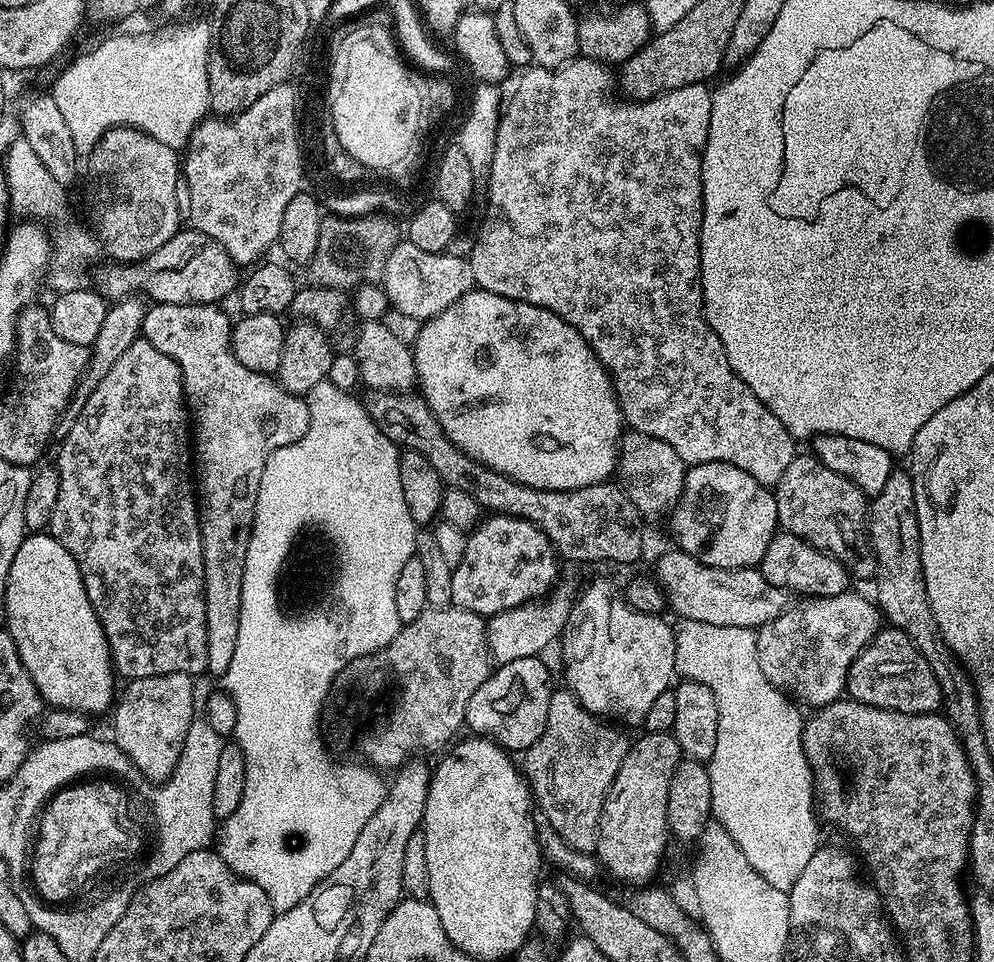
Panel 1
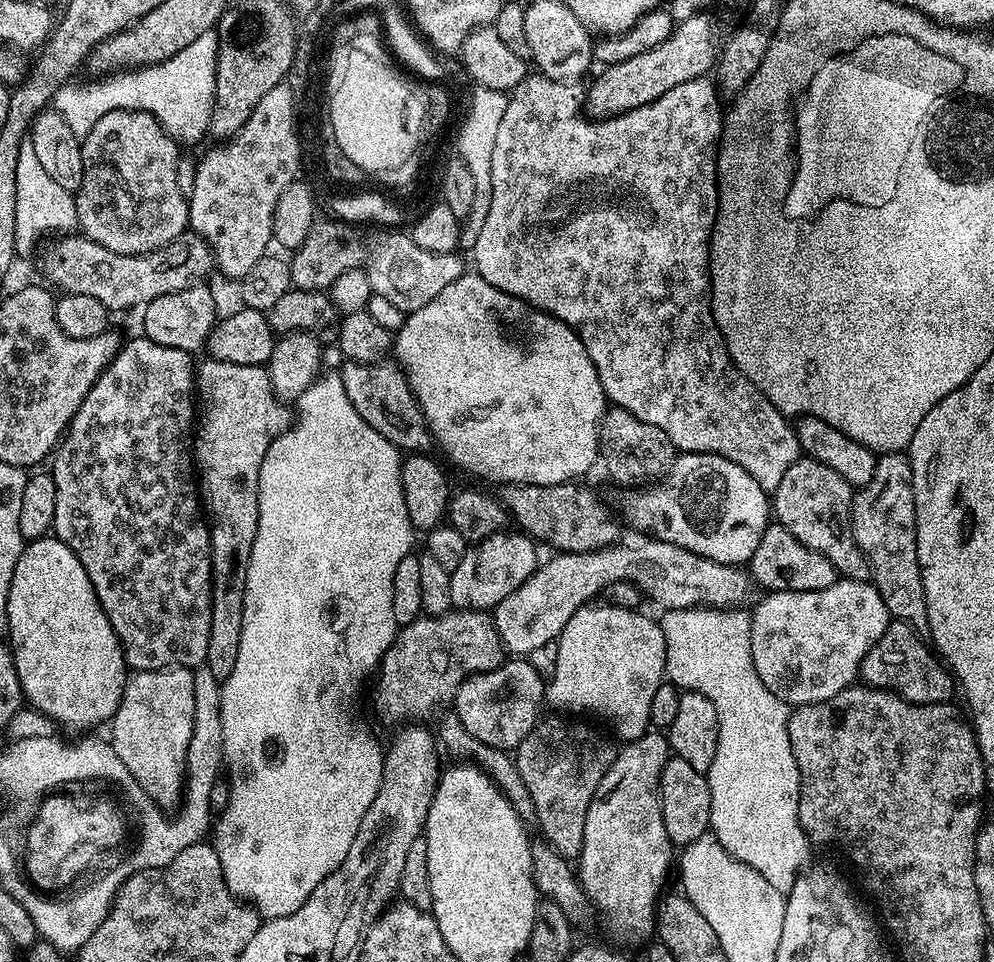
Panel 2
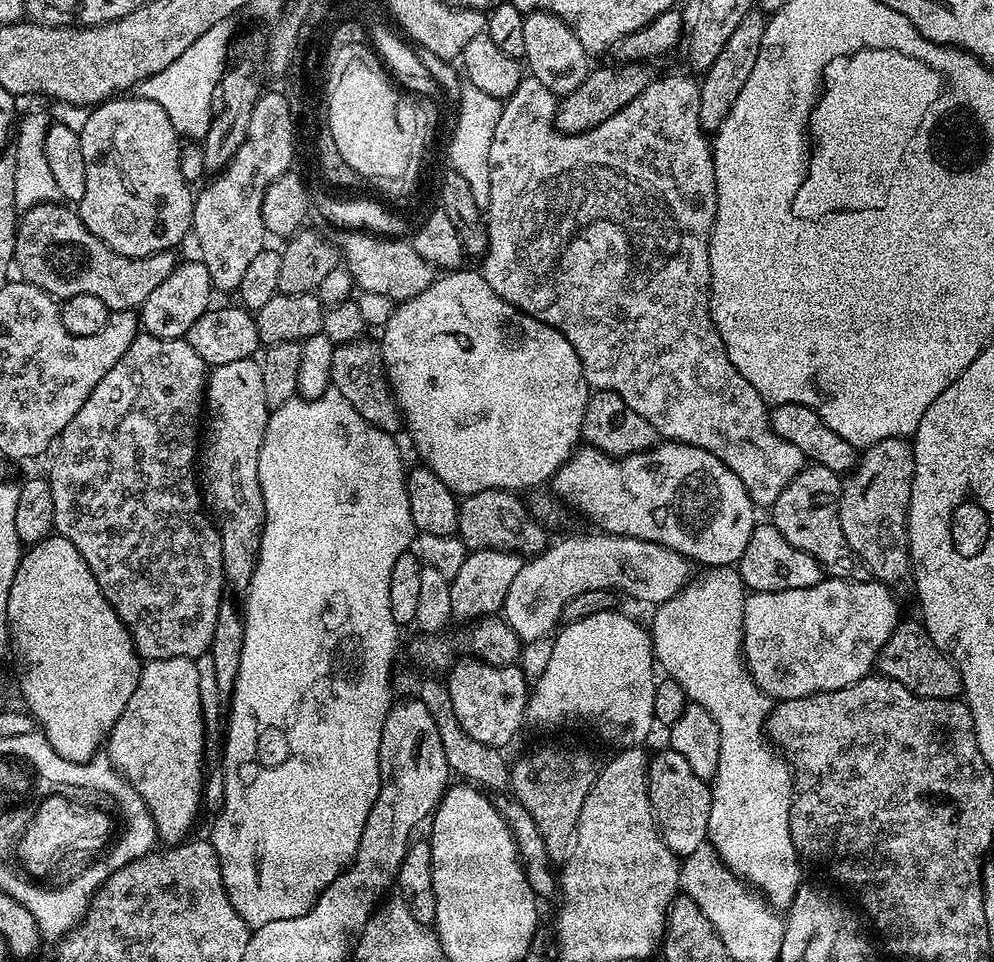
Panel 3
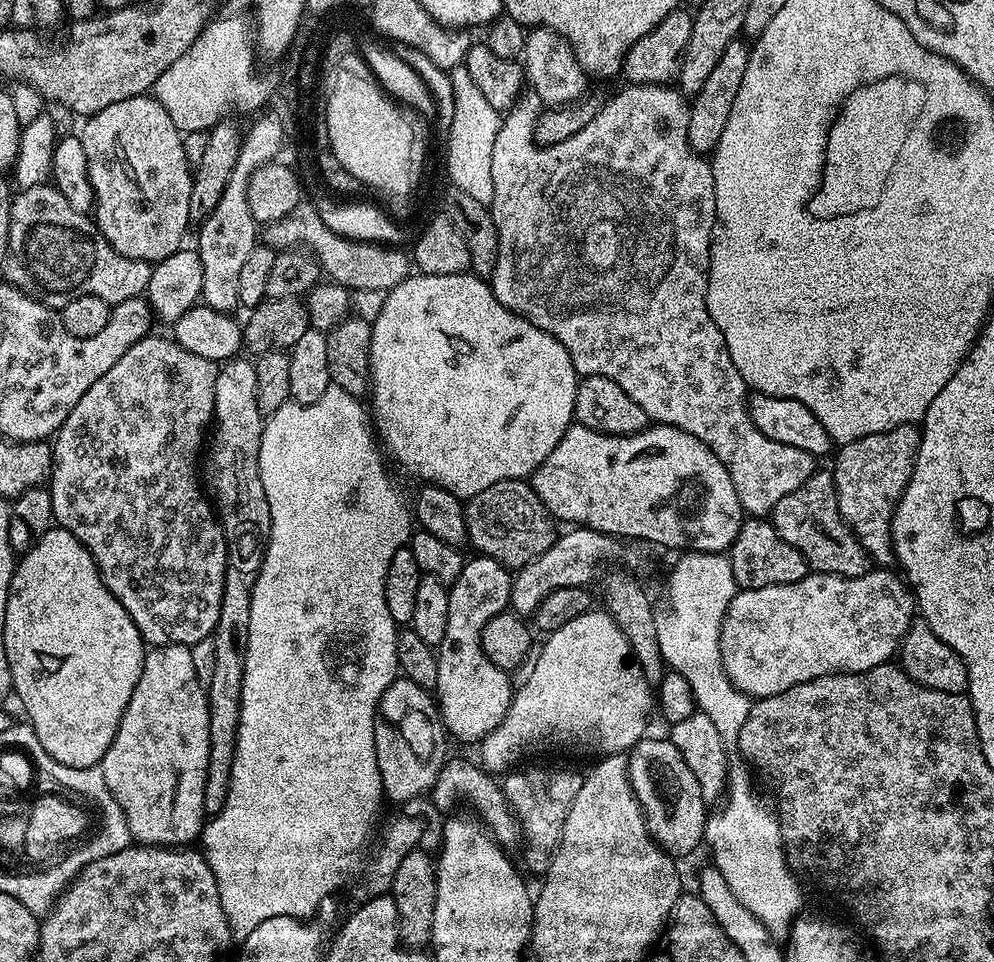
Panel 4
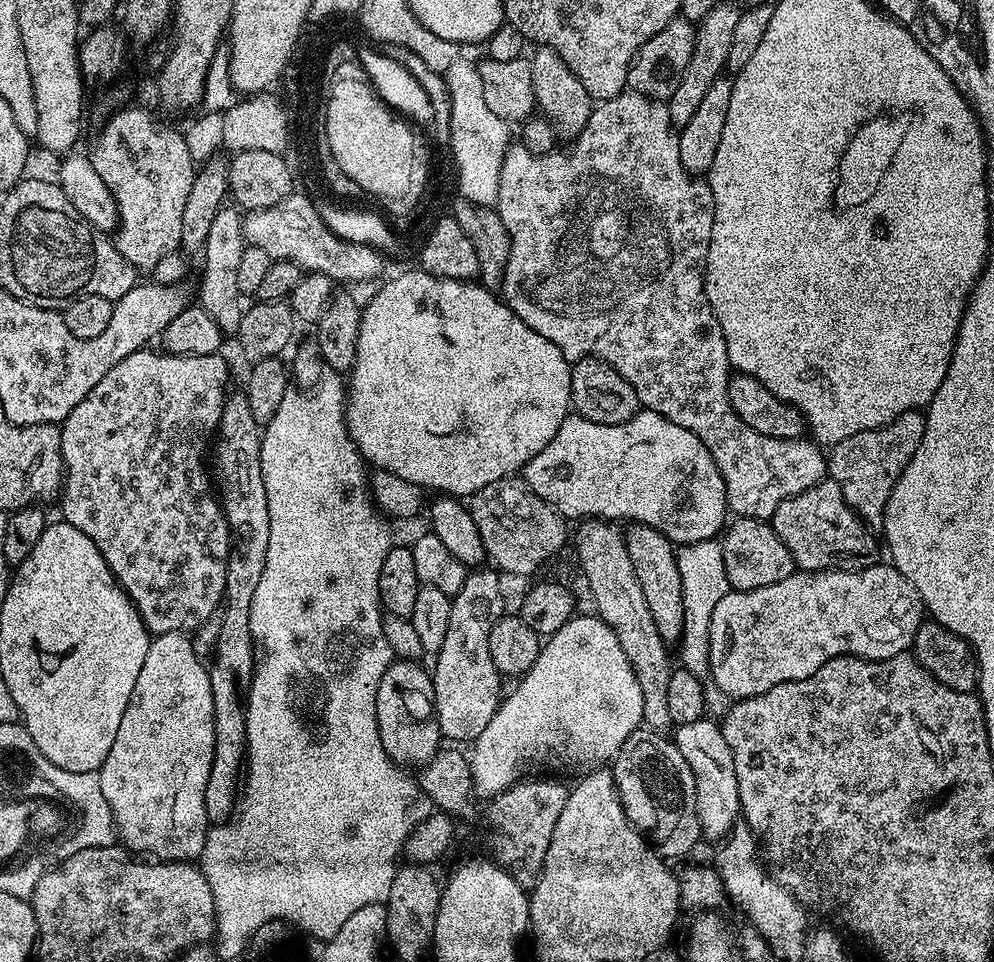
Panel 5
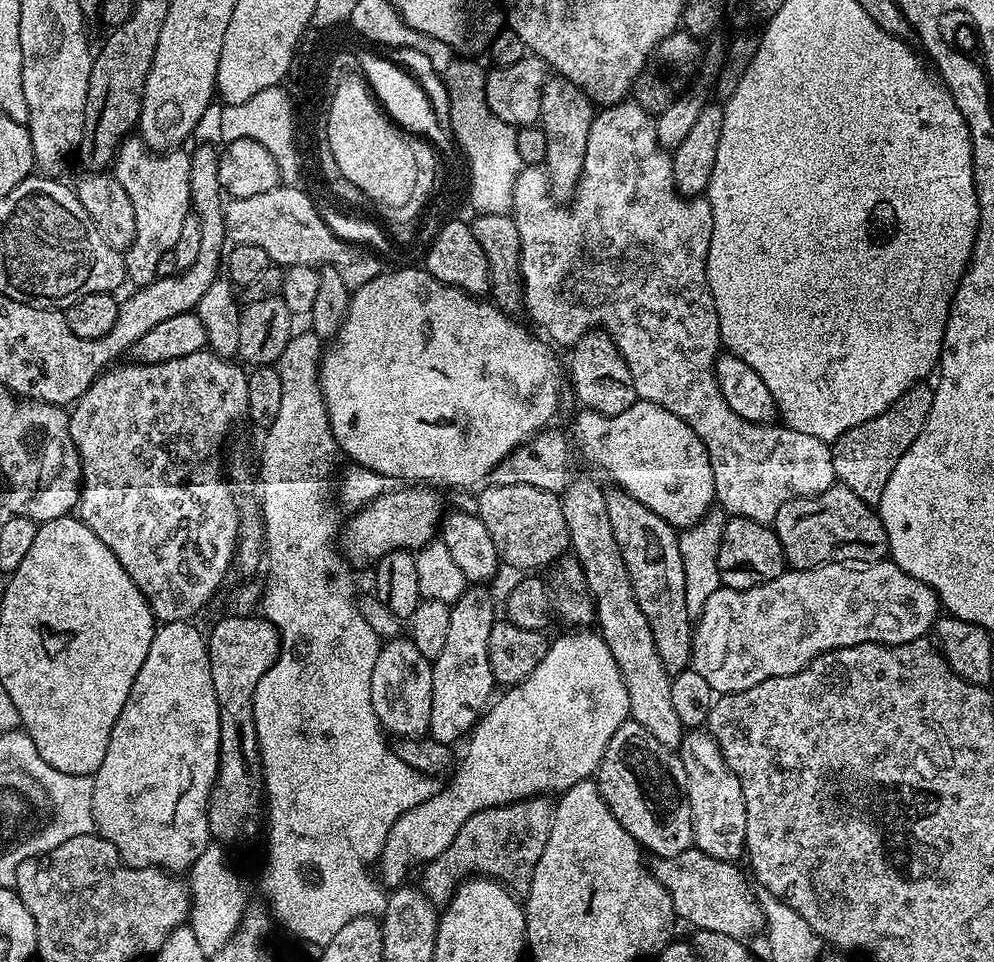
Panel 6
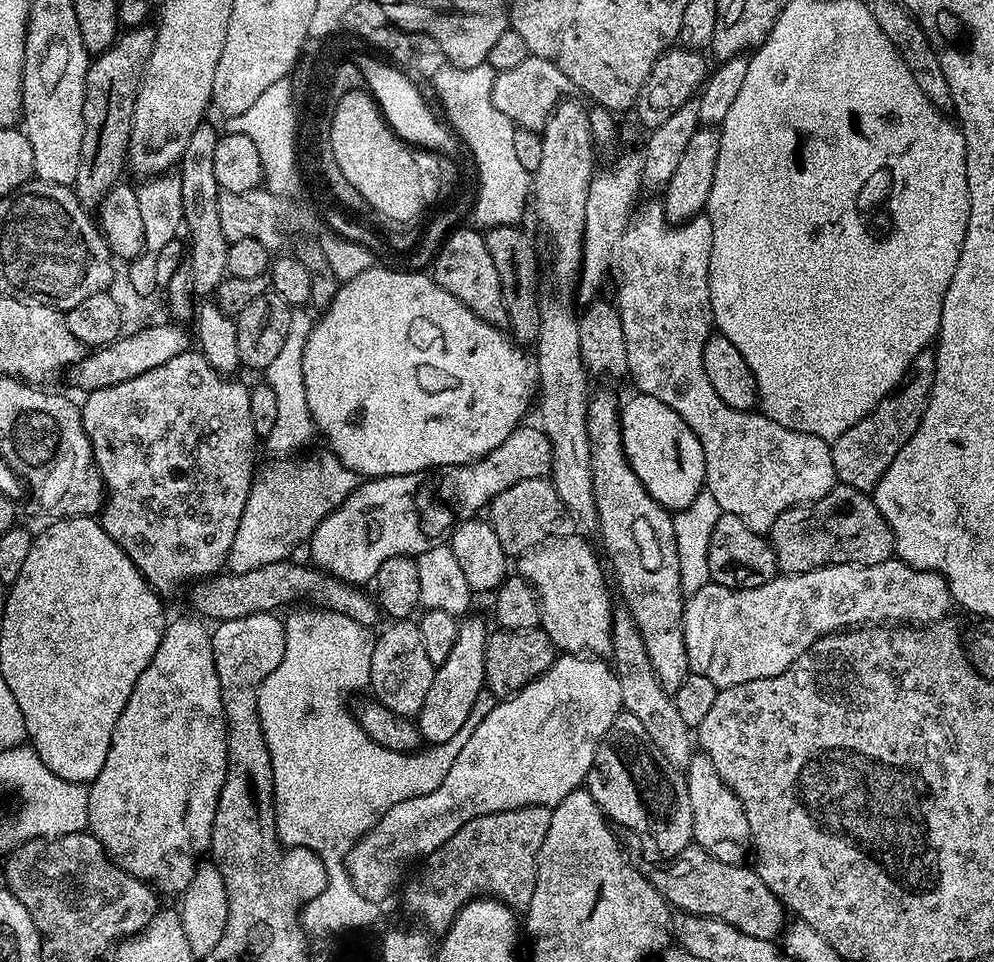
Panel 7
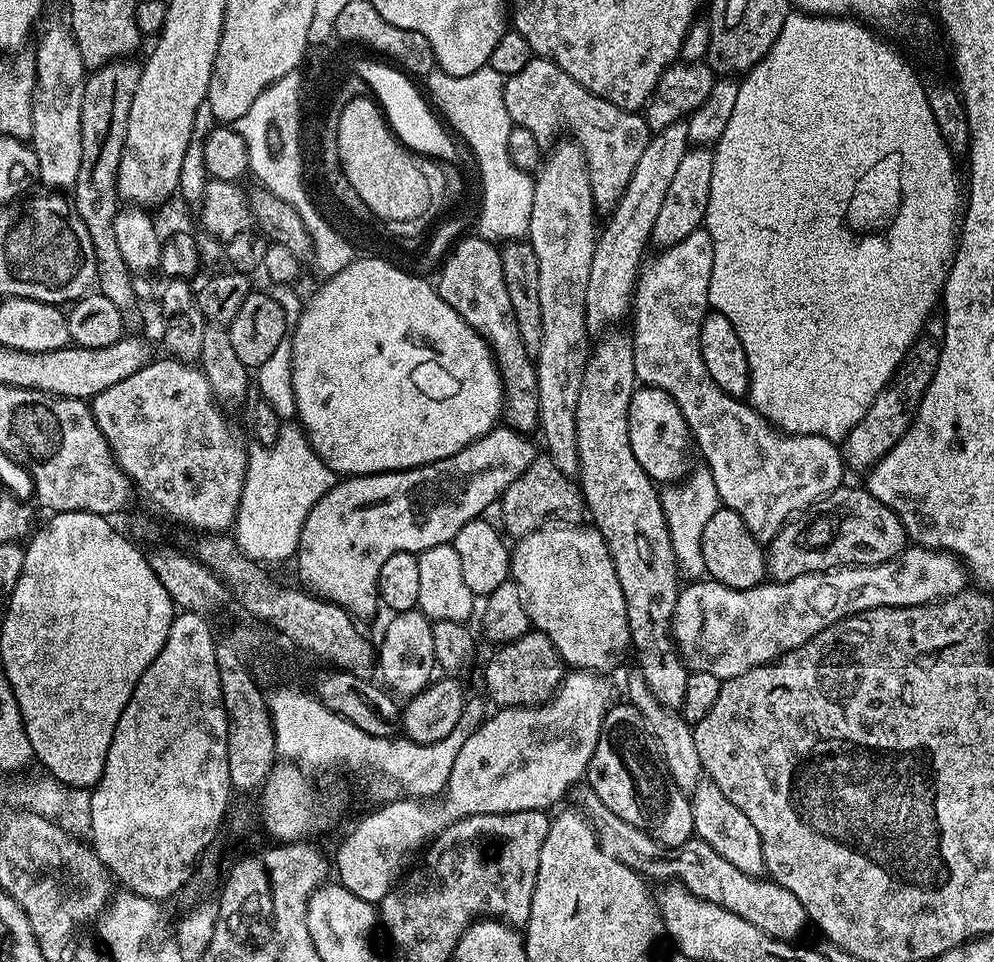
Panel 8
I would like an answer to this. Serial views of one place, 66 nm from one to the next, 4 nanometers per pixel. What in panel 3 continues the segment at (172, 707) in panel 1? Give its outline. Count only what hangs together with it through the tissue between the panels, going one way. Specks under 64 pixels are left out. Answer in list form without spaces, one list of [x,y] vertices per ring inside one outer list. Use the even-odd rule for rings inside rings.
[[[154,652],[143,661],[134,690],[118,714],[114,730],[110,730],[108,741],[102,753],[107,764],[116,772],[131,801],[144,815],[148,827],[149,841],[157,844],[173,844],[175,840],[185,839],[196,822],[196,815],[202,812],[202,790],[204,772],[207,769],[210,730],[205,697],[198,690],[198,678],[194,674],[194,662],[186,652]]]

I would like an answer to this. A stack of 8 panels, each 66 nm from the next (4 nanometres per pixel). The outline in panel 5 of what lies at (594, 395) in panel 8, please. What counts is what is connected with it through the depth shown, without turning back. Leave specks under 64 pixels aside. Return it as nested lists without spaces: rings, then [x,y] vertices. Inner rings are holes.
[[[632,524],[629,529],[626,532],[626,539],[630,562],[634,562],[634,574],[638,574],[642,594],[646,594],[650,614],[654,617],[654,626],[658,626],[658,634],[664,639],[665,644],[679,645],[680,636],[684,633],[684,607],[682,606],[682,578],[678,574],[676,561],[677,549],[672,541],[650,526]]]

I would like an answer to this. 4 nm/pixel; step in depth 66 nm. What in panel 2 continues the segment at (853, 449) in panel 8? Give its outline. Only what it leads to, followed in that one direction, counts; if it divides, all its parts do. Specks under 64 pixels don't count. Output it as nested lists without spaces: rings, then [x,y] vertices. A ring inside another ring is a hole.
[[[886,452],[877,459],[874,478],[852,498],[852,537],[868,557],[871,583],[882,594],[889,617],[905,620],[911,628],[928,627],[926,598],[916,549],[916,503],[912,489],[912,461],[904,452]]]

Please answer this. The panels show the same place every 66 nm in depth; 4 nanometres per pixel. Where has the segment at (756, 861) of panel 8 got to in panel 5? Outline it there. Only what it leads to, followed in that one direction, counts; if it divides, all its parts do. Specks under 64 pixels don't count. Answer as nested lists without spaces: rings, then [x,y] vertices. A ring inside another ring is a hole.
[[[705,718],[679,725],[675,732],[675,746],[682,758],[686,758],[686,766],[690,766],[690,774],[694,774],[696,779],[698,822],[703,839],[723,841],[742,816],[734,758],[730,754],[730,746],[726,746],[723,727],[715,719]]]

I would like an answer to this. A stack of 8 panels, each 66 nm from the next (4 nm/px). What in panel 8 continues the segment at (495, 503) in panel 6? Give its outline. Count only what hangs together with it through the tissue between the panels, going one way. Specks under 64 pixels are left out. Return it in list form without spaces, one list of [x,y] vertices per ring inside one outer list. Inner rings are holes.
[[[546,454],[539,455],[536,460],[507,487],[498,502],[500,521],[503,531],[512,538],[519,538],[535,532],[544,520],[564,510],[583,509],[583,496],[575,481],[564,476]]]

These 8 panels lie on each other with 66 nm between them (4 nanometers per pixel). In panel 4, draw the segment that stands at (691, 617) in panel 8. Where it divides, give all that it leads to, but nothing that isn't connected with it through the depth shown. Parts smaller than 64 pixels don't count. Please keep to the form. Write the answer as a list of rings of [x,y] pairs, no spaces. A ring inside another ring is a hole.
[[[869,570],[860,576],[836,576],[832,572],[813,571],[806,578],[793,584],[775,584],[774,586],[745,588],[737,591],[736,597],[730,602],[724,615],[722,634],[720,635],[722,666],[732,685],[745,692],[749,698],[759,698],[782,694],[782,690],[790,690],[790,686],[798,686],[802,682],[810,682],[814,678],[829,676],[832,672],[865,672],[880,664],[889,663],[897,655],[900,639],[904,637],[906,630],[911,626],[917,606],[907,583],[895,571],[893,571],[894,573],[888,571],[892,570]]]

